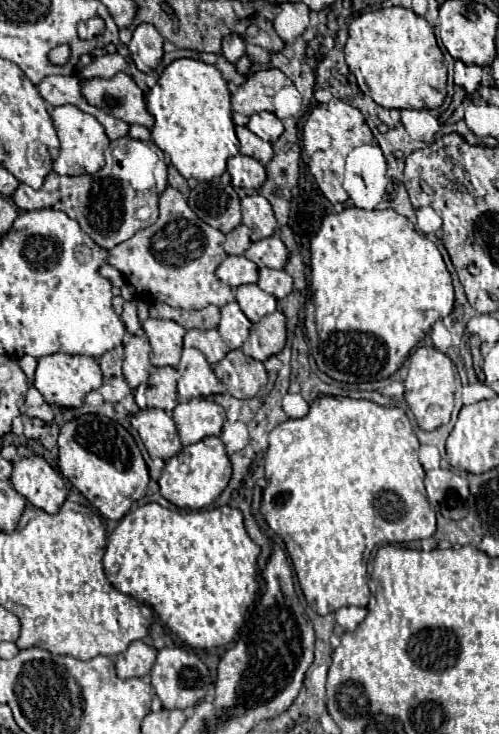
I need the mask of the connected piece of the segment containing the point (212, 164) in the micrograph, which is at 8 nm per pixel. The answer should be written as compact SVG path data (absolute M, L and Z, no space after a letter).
M181 58L169 64L146 96L154 117L151 138L169 156L183 178L207 182L221 176L227 160L239 154L239 140L231 120L231 96L221 72L201 60Z

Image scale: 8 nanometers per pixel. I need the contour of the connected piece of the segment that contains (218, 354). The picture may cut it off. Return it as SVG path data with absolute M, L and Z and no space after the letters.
M189 330L185 334L185 346L201 350L209 364L217 364L229 352L217 330Z

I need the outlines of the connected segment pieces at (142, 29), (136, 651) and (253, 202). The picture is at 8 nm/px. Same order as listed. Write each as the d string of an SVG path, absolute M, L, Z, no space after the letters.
M141 24L135 28L129 42L131 58L141 72L151 72L159 66L163 58L163 36L151 24Z
M135 640L127 646L125 652L121 652L115 658L115 668L117 676L121 680L135 678L135 676L147 676L151 672L151 666L155 664L157 650L143 640Z
M251 194L241 200L243 224L251 228L251 240L257 242L261 238L271 236L277 230L277 220L273 216L273 208L261 194Z

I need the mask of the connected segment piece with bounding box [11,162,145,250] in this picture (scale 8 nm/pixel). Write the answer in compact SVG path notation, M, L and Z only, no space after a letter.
M111 162L103 170L99 170L95 174L59 176L57 172L51 172L45 178L45 184L41 186L41 190L34 190L20 183L11 199L20 209L26 211L41 208L63 210L69 218L77 220L81 230L85 234L89 234L101 248L111 250L117 244L129 240L141 228L145 228L145 222L139 222L139 220L133 218L133 212L137 208L137 204L135 204L137 190L131 188L129 182L115 180L109 170L111 170Z

